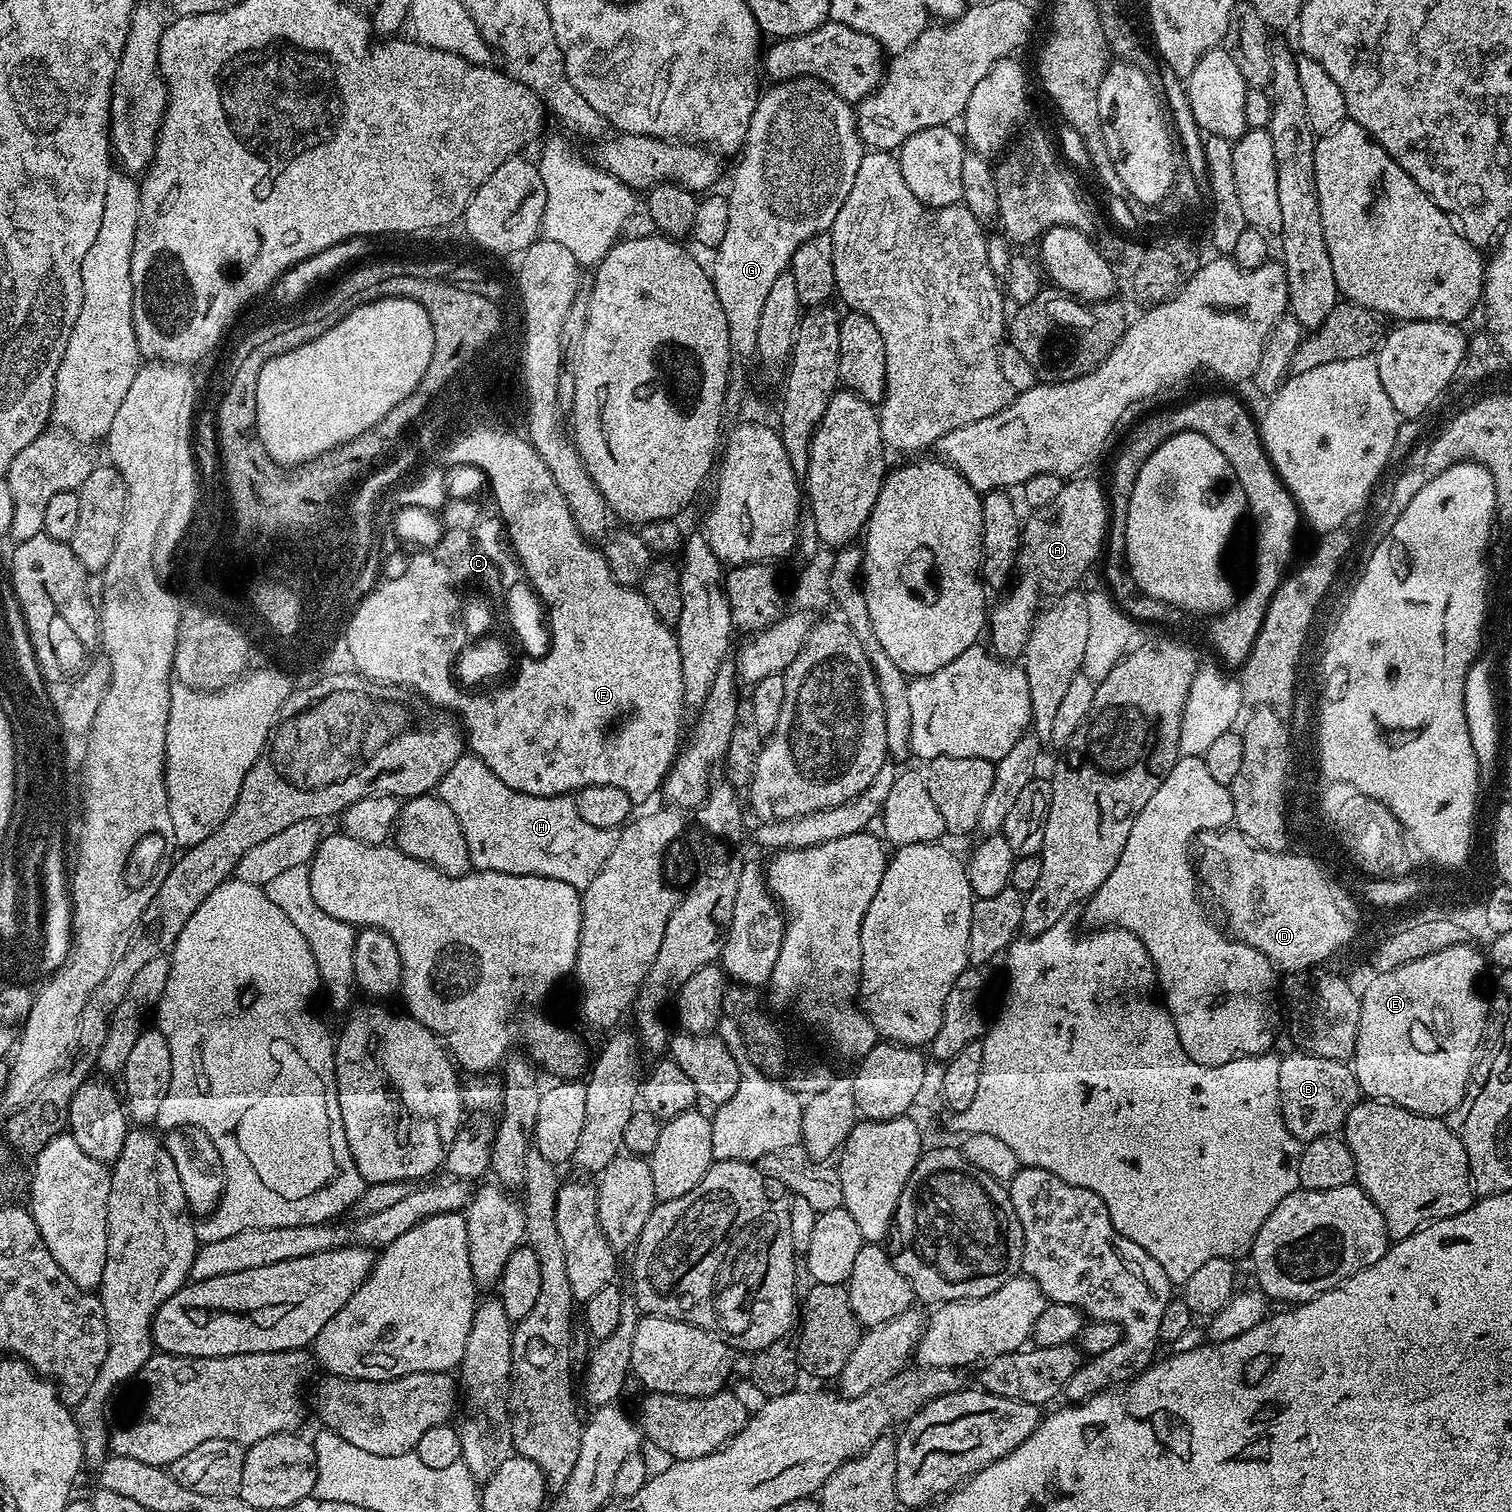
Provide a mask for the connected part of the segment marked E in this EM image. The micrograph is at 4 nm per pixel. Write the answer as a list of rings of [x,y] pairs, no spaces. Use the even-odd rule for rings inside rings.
[[[1470,944],[1446,946],[1446,950],[1426,954],[1418,962],[1406,962],[1398,970],[1377,972],[1362,988],[1358,1042],[1350,1063],[1365,1097],[1397,1104],[1419,1116],[1441,1118],[1447,1118],[1462,1102],[1490,1024],[1490,1004],[1479,988],[1486,956]]]

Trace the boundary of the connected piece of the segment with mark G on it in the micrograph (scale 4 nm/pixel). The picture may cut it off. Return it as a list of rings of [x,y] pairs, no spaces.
[[[797,76],[795,80],[786,80],[772,86],[772,89],[765,91],[759,102],[756,103],[754,114],[750,118],[750,130],[744,139],[742,157],[744,161],[736,168],[736,173],[732,176],[732,189],[726,192],[728,205],[730,206],[730,226],[726,226],[726,235],[722,238],[719,248],[715,249],[710,264],[710,275],[712,285],[718,294],[718,302],[722,302],[722,310],[726,310],[726,322],[728,323],[728,333],[730,334],[730,346],[733,357],[740,356],[755,357],[756,343],[758,342],[758,324],[762,314],[762,306],[766,303],[766,294],[770,291],[770,286],[777,280],[778,274],[782,274],[790,268],[794,250],[806,242],[806,238],[814,238],[819,232],[828,232],[831,229],[834,218],[838,218],[838,210],[842,210],[842,202],[846,202],[846,194],[850,194],[850,186],[854,186],[854,177],[858,174],[858,166],[862,162],[866,146],[861,142],[860,135],[856,132],[856,114],[853,105],[847,100],[843,100],[836,91],[828,87],[822,80],[817,80],[811,76]]]

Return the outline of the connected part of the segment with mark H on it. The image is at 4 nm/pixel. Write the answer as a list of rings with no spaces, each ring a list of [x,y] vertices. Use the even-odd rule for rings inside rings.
[[[460,756],[441,778],[436,792],[454,810],[470,850],[472,868],[477,872],[556,878],[583,890],[594,882],[616,845],[617,833],[610,828],[590,826],[578,814],[575,799],[522,794],[506,786],[478,756]]]

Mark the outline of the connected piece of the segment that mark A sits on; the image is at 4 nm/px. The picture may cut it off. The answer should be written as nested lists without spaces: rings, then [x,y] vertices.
[[[1084,478],[1069,479],[1050,506],[1035,509],[1032,517],[1023,521],[1018,575],[1010,588],[1012,596],[998,601],[986,620],[987,631],[992,631],[991,651],[1001,658],[1023,657],[1032,624],[1042,608],[1040,591],[1049,592],[1052,598],[1073,591],[1088,567],[1101,559],[1110,523],[1110,500],[1105,485],[1103,488],[1096,480],[1080,479]]]

